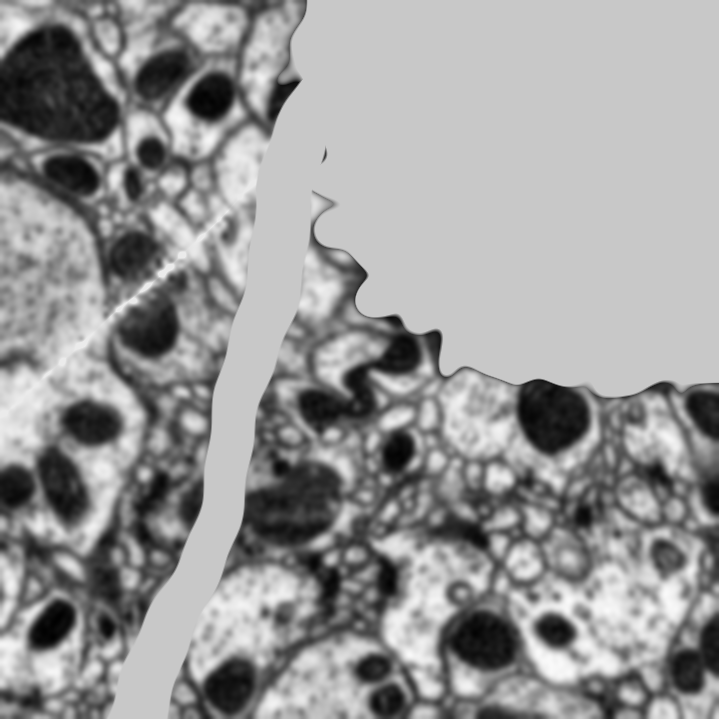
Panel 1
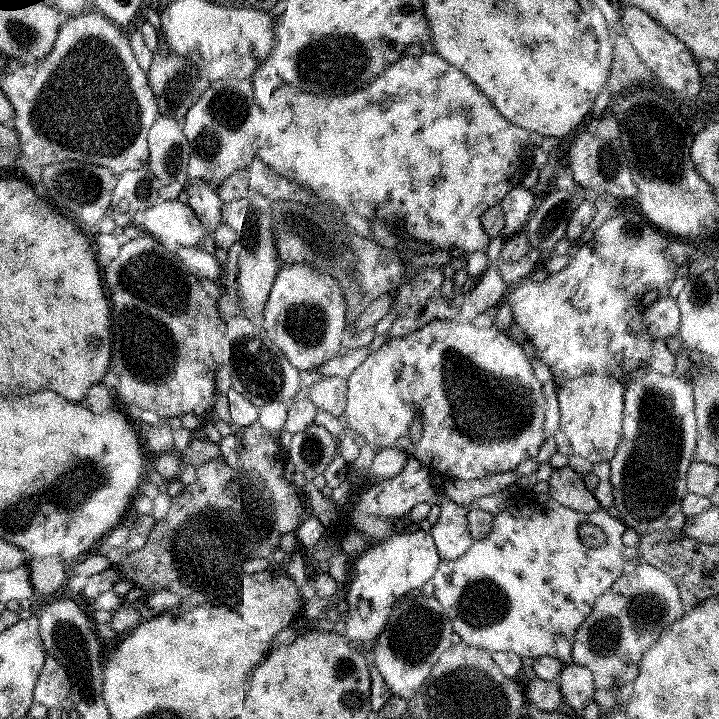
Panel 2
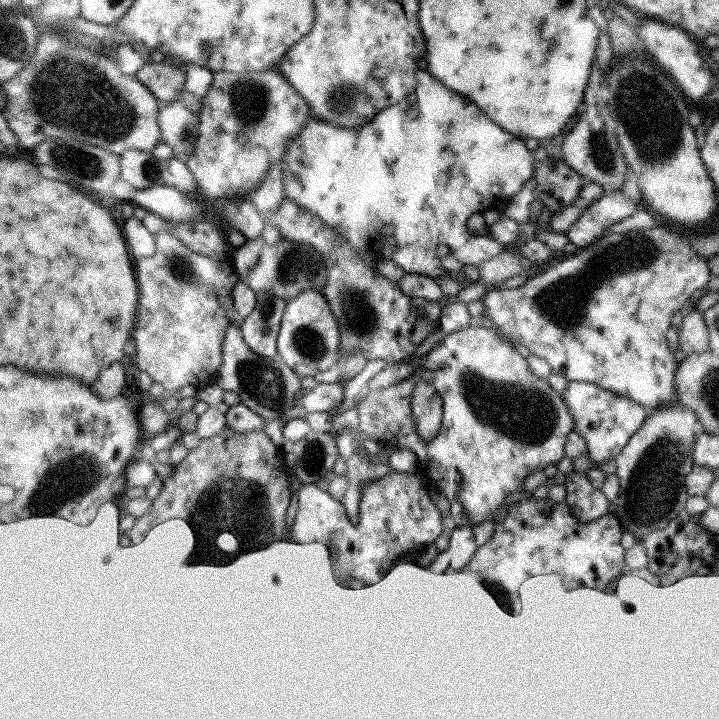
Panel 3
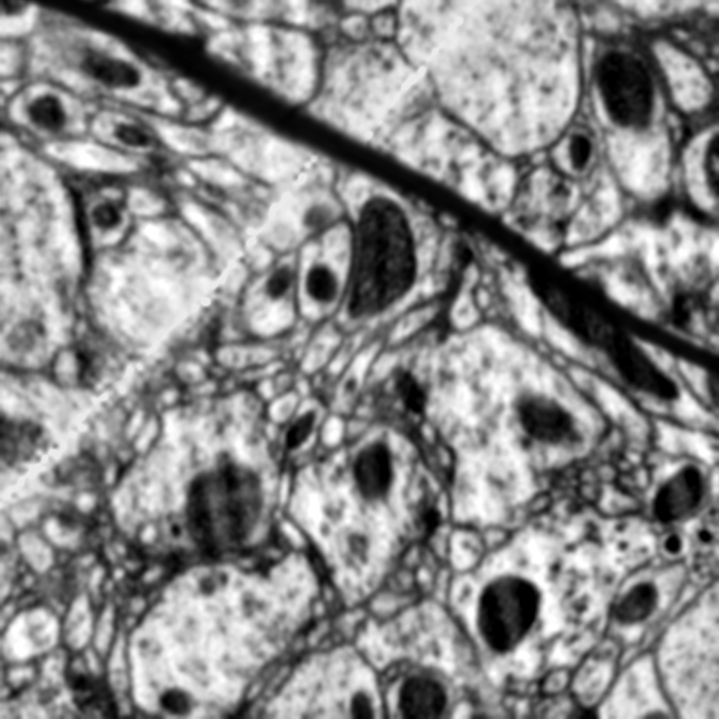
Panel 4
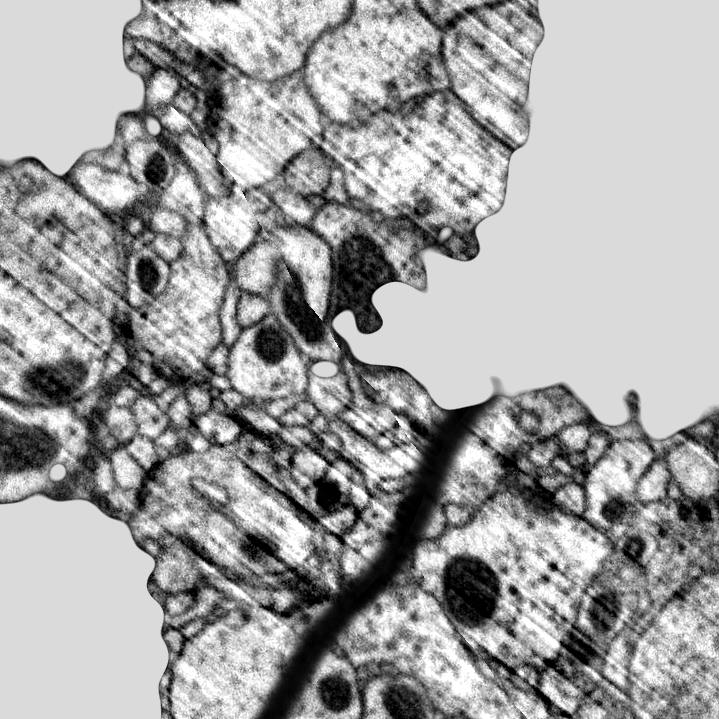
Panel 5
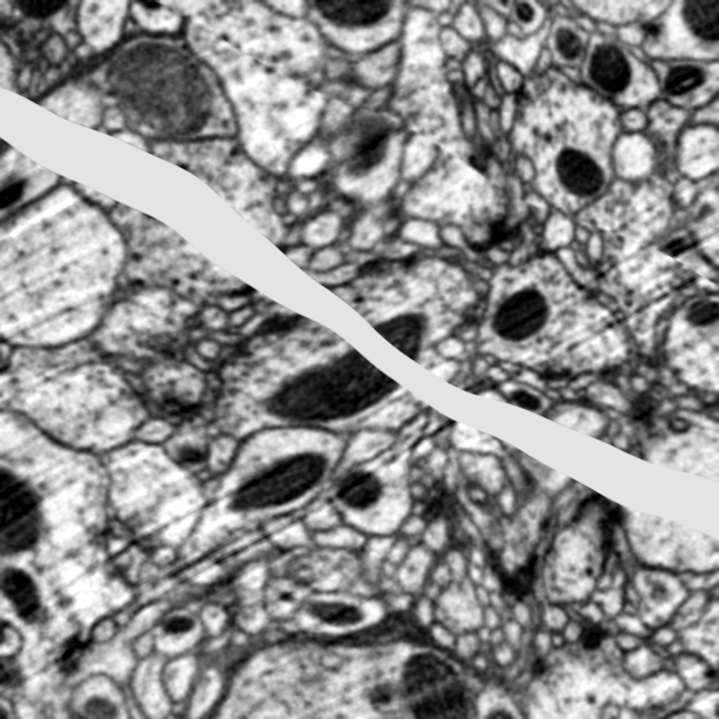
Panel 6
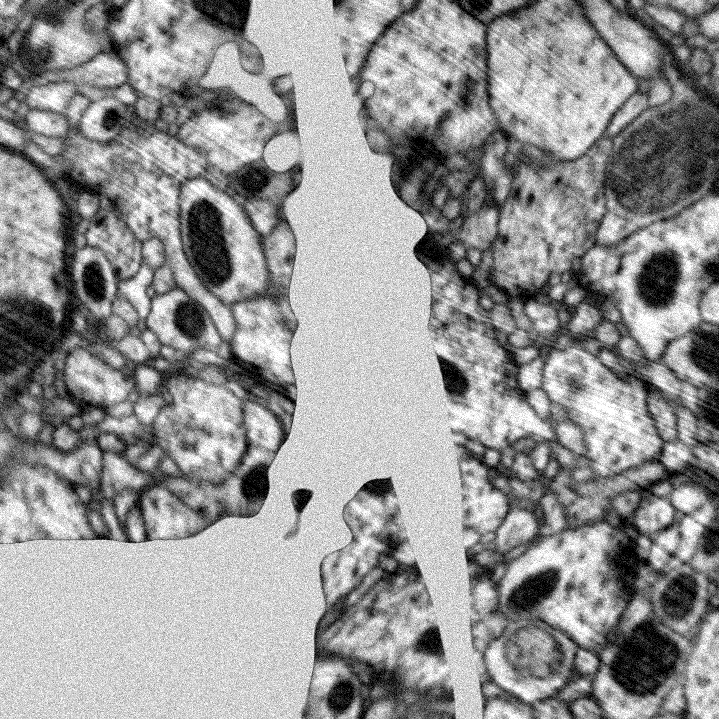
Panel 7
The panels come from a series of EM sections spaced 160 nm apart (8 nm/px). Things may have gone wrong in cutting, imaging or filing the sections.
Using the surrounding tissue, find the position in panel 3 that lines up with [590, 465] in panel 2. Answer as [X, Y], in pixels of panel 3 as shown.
[602, 464]

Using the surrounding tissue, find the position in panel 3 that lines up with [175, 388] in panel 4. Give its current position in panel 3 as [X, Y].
[184, 423]

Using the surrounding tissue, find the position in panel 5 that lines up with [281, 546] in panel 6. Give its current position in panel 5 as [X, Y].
[222, 271]

